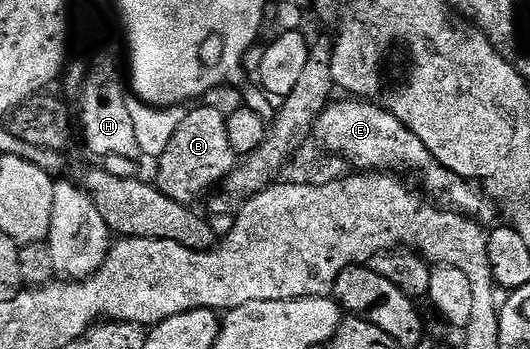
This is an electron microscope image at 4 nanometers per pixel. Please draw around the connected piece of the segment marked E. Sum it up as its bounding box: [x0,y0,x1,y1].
[313,98,499,226]

